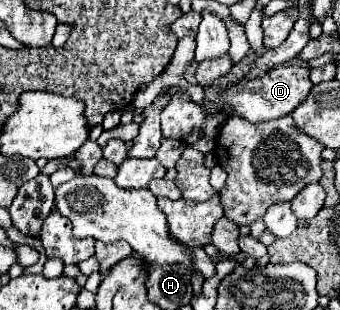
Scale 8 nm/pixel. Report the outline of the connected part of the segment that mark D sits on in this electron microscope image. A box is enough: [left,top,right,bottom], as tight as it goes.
[221,65,313,123]

